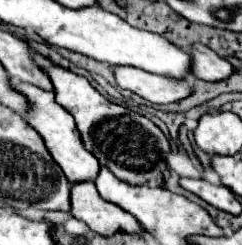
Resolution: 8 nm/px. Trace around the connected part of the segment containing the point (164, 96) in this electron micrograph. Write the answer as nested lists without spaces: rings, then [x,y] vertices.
[[[114,67],[116,81],[122,89],[128,89],[150,103],[176,103],[192,93],[190,81],[176,83],[166,75],[152,75],[136,67]]]

